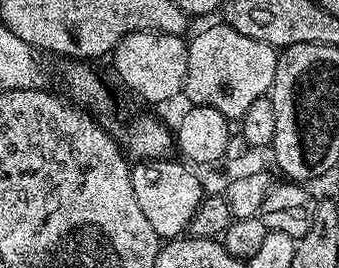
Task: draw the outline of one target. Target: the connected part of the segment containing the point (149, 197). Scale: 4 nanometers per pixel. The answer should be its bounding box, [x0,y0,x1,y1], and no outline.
[130,159,204,239]

